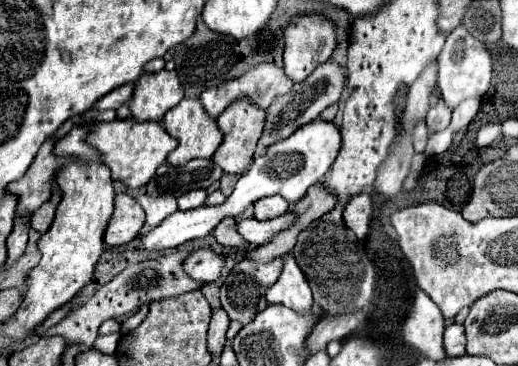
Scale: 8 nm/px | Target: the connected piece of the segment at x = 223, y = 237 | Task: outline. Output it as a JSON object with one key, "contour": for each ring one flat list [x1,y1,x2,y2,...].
{"contour":[[225,217,223,221,219,221,219,225,213,229,213,237,225,247,235,247,235,249,247,249,249,247,249,243,237,233,235,219,231,219,231,217]]}

